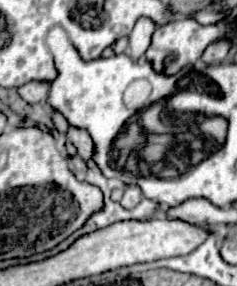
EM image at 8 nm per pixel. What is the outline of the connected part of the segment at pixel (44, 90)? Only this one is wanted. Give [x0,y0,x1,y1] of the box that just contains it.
[18,81,50,105]

